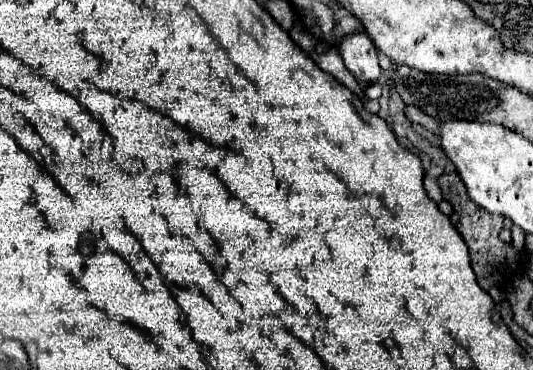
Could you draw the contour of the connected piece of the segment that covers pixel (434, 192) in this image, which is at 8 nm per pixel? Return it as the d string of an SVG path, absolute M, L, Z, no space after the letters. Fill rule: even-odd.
M426 176L426 178L424 178L424 188L426 188L428 196L430 196L434 202L440 202L440 200L442 200L442 192L440 192L440 186L438 186L438 182L436 182L434 178Z

